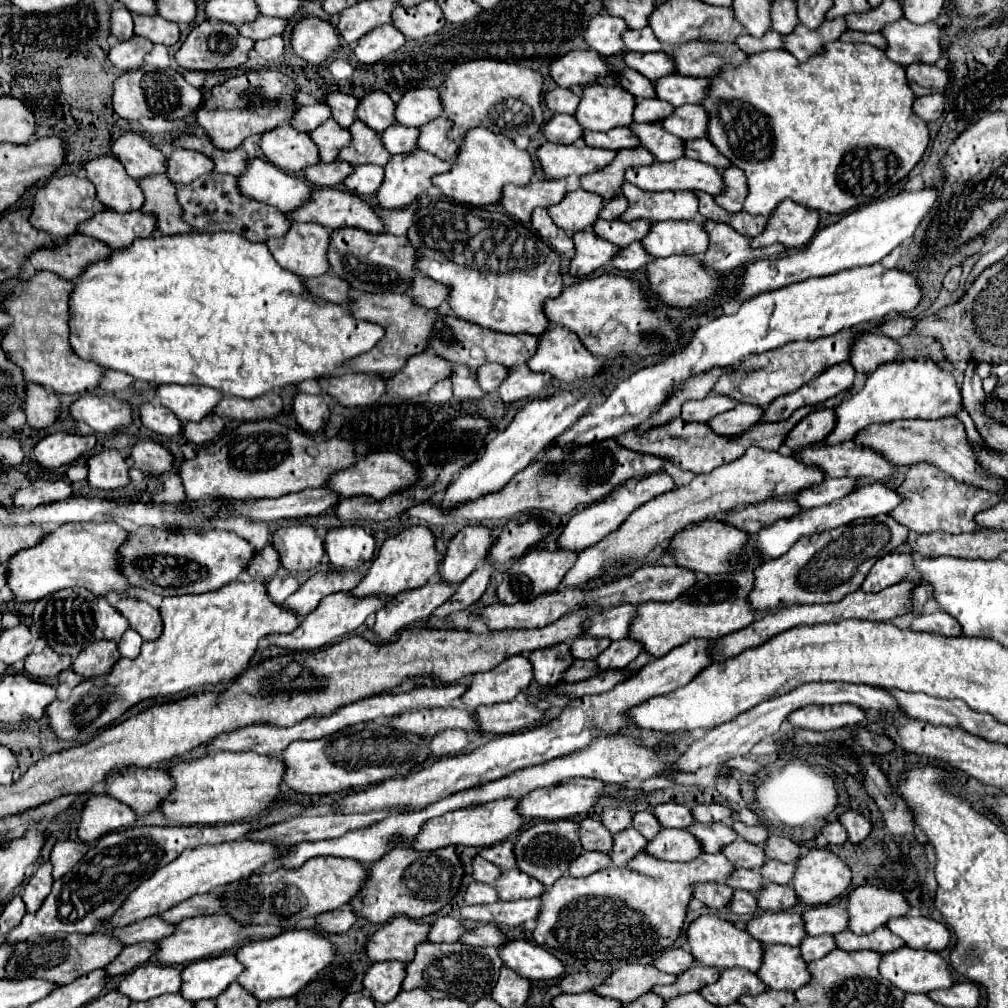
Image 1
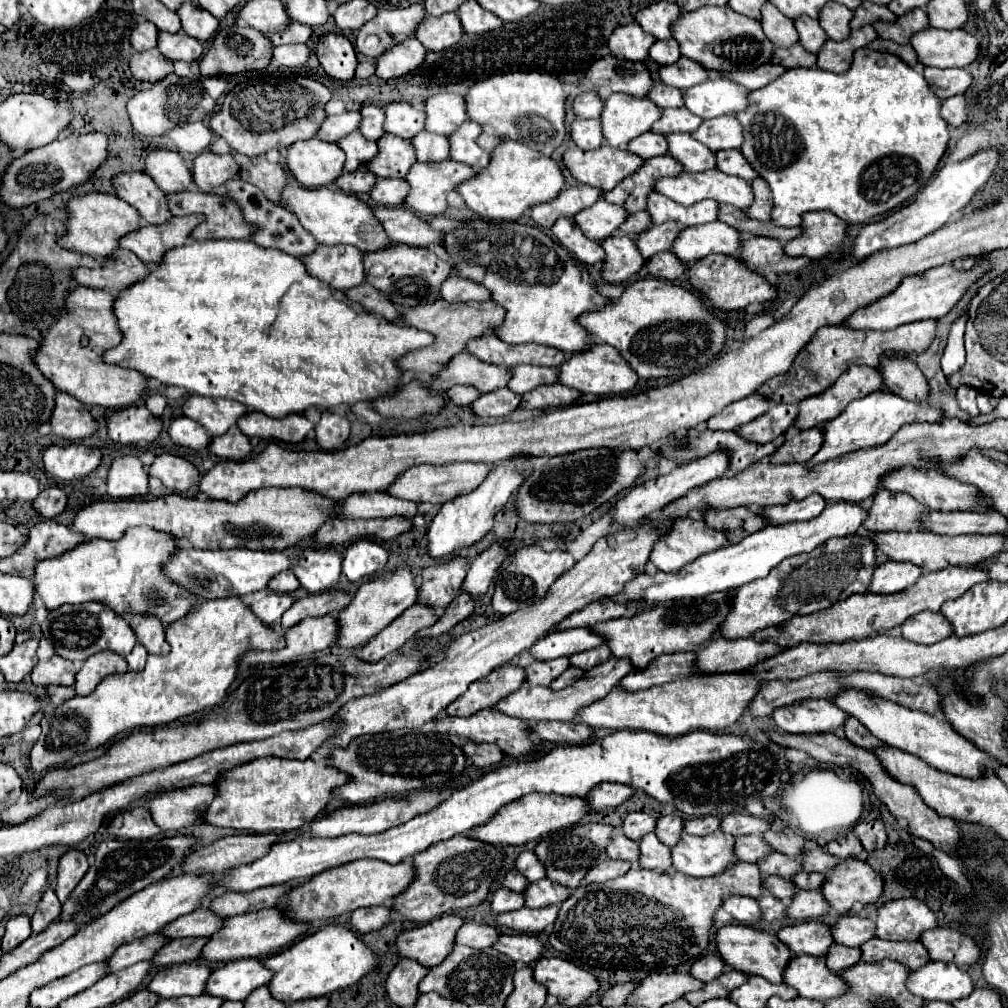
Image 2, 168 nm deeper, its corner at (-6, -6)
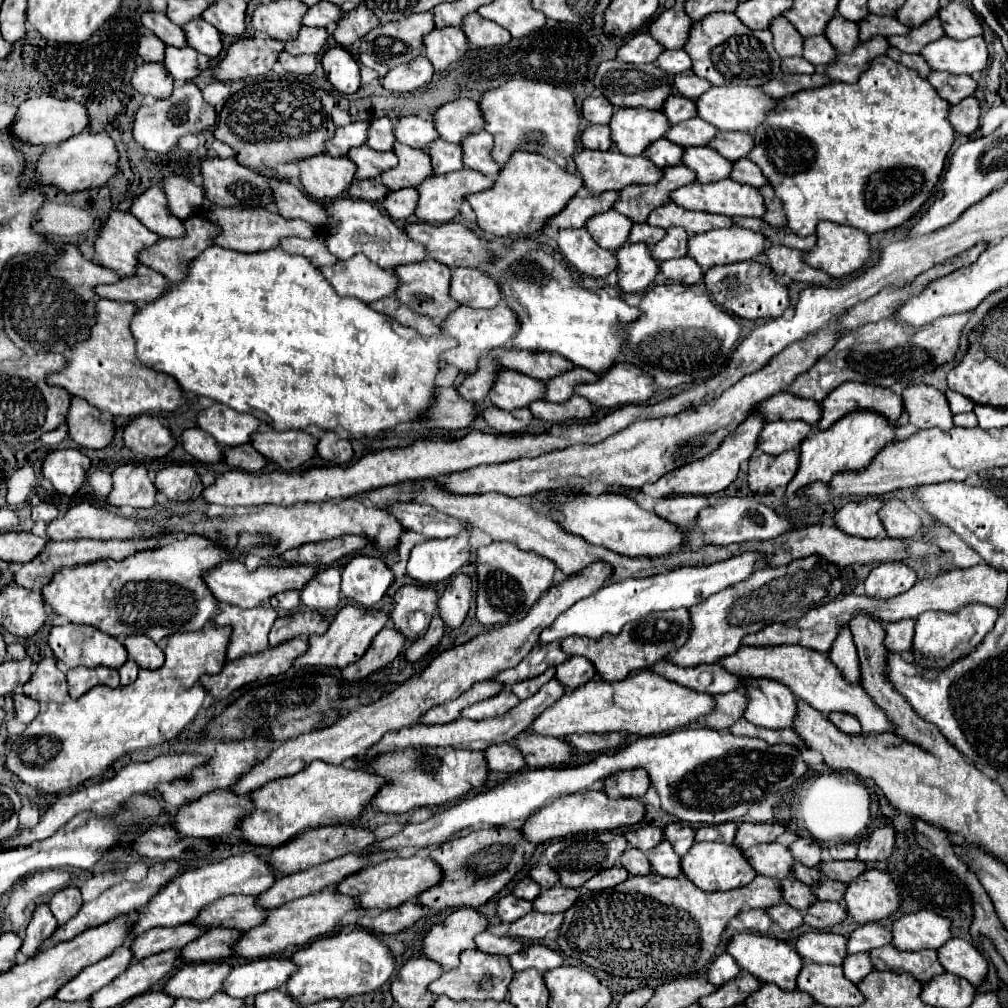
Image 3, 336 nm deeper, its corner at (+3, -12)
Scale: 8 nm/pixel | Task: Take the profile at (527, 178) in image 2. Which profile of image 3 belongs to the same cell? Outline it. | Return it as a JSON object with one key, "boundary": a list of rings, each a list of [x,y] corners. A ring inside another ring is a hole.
{"boundary":[[[514,152],[508,164],[502,166],[494,188],[480,194],[472,194],[466,200],[476,212],[478,226],[486,234],[496,234],[504,238],[528,238],[540,232],[552,216],[564,210],[570,198],[584,186],[578,174],[570,174],[556,162],[528,152]]]}

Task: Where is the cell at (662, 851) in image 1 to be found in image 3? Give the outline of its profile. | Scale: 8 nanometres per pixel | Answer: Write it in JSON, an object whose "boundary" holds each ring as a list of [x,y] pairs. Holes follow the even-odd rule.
{"boundary":[[[696,842],[692,846],[692,850],[682,858],[682,870],[686,878],[690,878],[698,888],[706,892],[734,890],[752,882],[752,878],[758,876],[758,872],[748,864],[748,860],[744,860],[740,848],[732,844],[708,844],[708,842]]]}

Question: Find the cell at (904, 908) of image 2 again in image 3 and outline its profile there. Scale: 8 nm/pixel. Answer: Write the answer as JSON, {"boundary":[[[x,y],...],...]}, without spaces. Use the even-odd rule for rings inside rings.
{"boundary":[[[920,910],[916,914],[906,914],[894,922],[894,946],[898,950],[924,950],[924,948],[942,948],[948,938],[952,922],[944,916],[938,916],[930,910]]]}

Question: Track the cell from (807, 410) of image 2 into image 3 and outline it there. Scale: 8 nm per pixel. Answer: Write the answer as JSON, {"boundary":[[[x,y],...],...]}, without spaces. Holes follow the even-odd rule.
{"boundary":[[[844,382],[822,400],[822,406],[824,416],[820,420],[820,430],[832,428],[840,418],[858,410],[872,410],[884,416],[892,428],[902,426],[900,424],[900,418],[904,414],[902,396],[894,394],[890,388],[860,382]]]}

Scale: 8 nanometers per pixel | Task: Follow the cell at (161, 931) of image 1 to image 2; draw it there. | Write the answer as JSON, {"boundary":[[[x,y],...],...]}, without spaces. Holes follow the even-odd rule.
{"boundary":[[[199,908],[167,924],[163,930],[159,930],[159,934],[165,934],[165,938],[169,940],[203,938],[203,936],[211,936],[213,930],[219,930],[221,924],[223,920],[217,914],[213,914],[209,908]]]}

